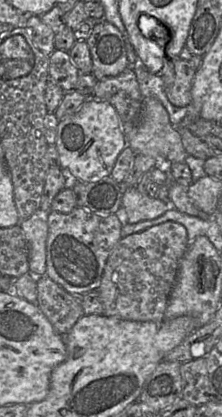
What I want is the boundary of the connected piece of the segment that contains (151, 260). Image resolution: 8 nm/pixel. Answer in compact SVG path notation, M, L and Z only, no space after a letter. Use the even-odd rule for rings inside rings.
M166 221L122 237L110 253L98 288L103 315L162 323L178 268L188 248L185 226Z

